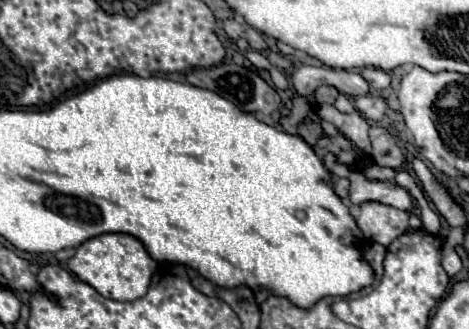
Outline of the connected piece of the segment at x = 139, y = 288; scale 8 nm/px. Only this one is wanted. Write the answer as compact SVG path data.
M101 234L83 242L69 260L69 270L79 280L93 286L101 296L111 300L137 300L147 294L157 262L147 254L145 246L129 234Z

